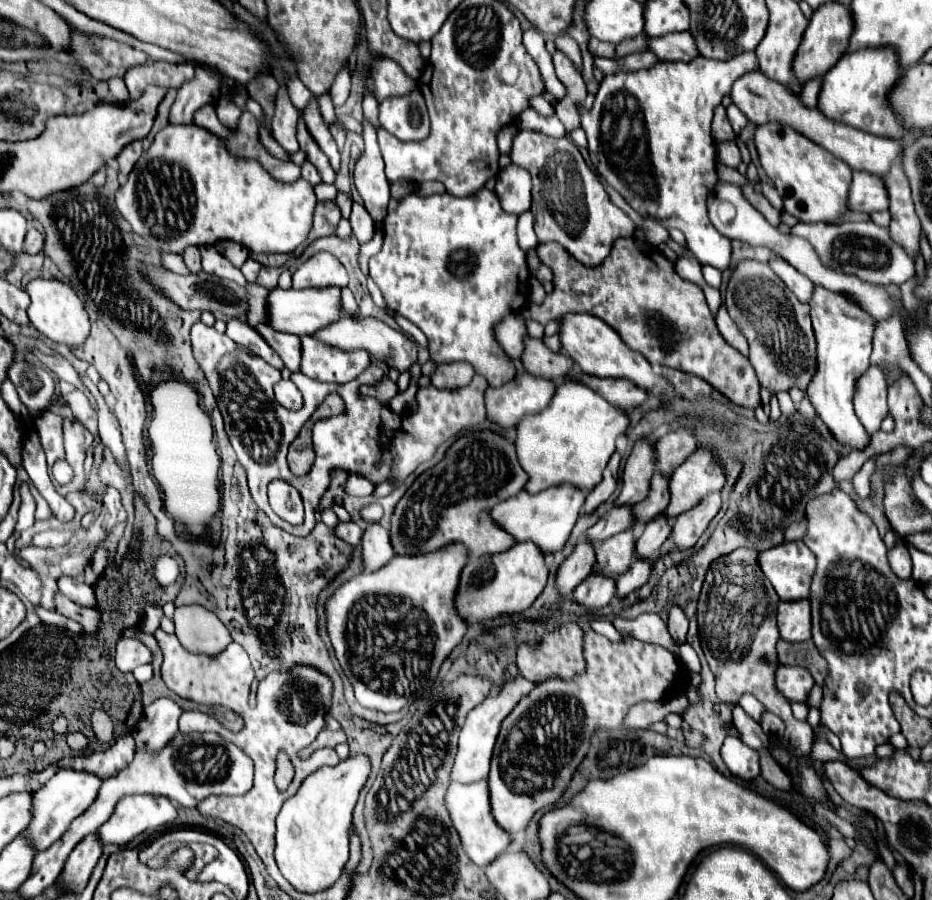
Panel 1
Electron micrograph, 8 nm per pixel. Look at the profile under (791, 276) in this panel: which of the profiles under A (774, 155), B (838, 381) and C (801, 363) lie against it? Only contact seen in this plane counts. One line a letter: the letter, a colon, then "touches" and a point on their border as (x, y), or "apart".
A: apart
B: touches (812, 294)
C: touches (786, 285)

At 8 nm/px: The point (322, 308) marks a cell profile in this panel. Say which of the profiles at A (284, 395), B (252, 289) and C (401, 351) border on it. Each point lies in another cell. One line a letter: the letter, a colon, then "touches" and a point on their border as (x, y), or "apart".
A: apart
B: touches (265, 307)
C: touches (335, 320)

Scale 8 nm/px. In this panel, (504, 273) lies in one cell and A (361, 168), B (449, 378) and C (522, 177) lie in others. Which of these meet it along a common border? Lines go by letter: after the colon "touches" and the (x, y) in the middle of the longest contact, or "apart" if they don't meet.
A: touches (386, 210)
B: touches (460, 361)
C: touches (501, 205)

